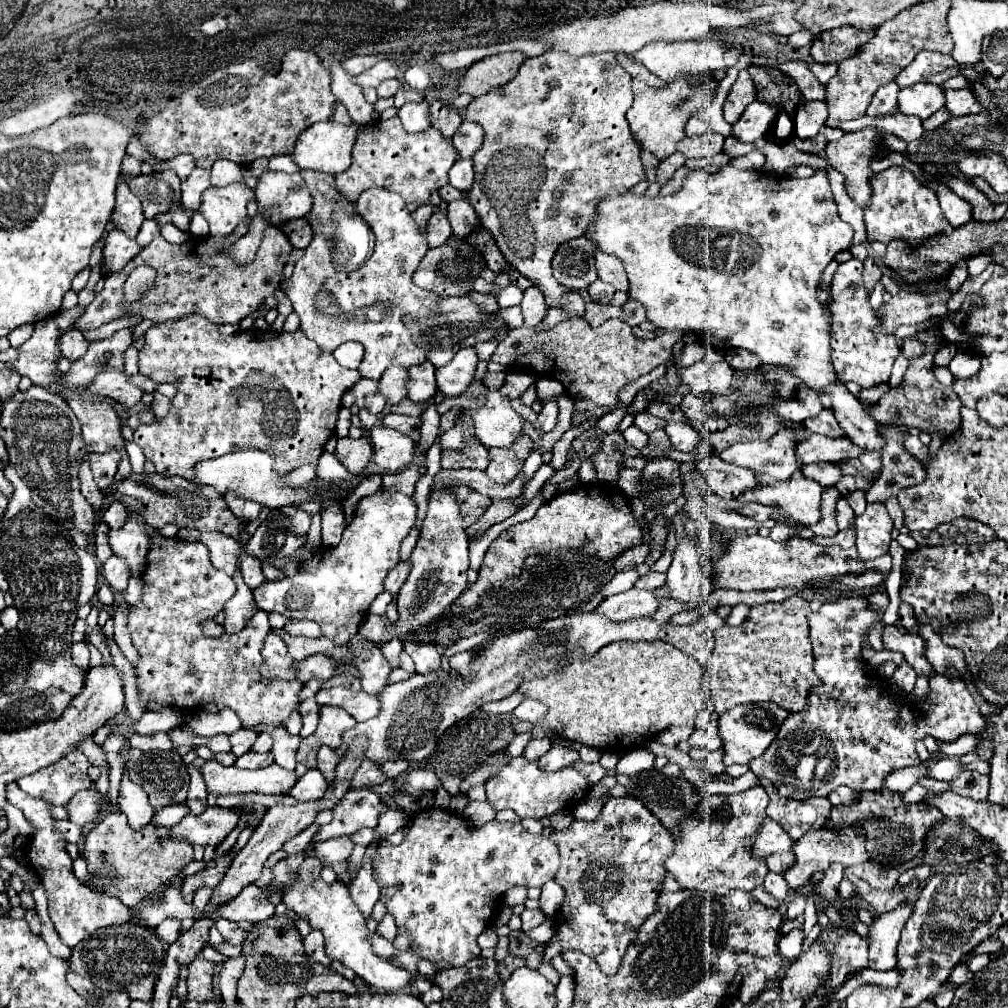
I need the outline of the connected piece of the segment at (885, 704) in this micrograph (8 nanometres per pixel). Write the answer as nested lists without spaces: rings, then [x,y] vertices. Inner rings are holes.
[[[859,595],[841,597],[831,603],[823,603],[817,613],[809,615],[809,641],[813,645],[815,655],[815,675],[821,685],[813,687],[809,695],[809,703],[803,713],[791,713],[787,721],[781,725],[777,739],[769,745],[769,749],[749,763],[751,771],[757,777],[767,777],[779,791],[781,797],[791,799],[809,799],[809,797],[827,797],[839,785],[845,785],[853,791],[881,791],[885,787],[885,779],[891,771],[905,769],[911,765],[921,764],[915,753],[915,741],[925,737],[935,737],[941,741],[957,741],[961,735],[981,735],[983,717],[967,691],[961,679],[955,679],[955,671],[951,669],[945,675],[933,675],[931,691],[925,703],[909,705],[909,696],[897,695],[890,690],[882,689],[881,679],[867,675],[867,663],[861,659],[861,645],[865,633],[879,621],[881,617],[867,607],[867,601]]]

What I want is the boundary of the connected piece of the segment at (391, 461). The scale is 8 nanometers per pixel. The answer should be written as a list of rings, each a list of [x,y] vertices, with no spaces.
[[[373,427],[371,443],[373,459],[381,469],[395,473],[413,461],[415,443],[399,431],[393,431],[389,427]]]

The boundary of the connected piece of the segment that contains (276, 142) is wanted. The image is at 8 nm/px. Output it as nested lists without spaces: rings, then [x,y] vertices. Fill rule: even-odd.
[[[293,49],[281,61],[281,71],[271,75],[263,73],[257,61],[243,61],[237,65],[229,65],[225,69],[217,69],[203,81],[189,87],[175,105],[165,107],[159,115],[151,117],[147,129],[141,133],[141,143],[151,157],[161,161],[173,159],[181,153],[189,153],[197,159],[197,167],[209,171],[217,159],[229,159],[237,165],[249,165],[259,157],[273,157],[273,155],[287,155],[293,153],[295,141],[317,121],[337,121],[337,123],[351,123],[347,109],[337,97],[331,93],[331,75],[329,69],[323,67],[321,59],[311,51]]]

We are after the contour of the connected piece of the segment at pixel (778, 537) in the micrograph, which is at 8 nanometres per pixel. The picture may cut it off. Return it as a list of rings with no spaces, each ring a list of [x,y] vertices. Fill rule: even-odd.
[[[777,523],[770,531],[769,537],[777,541],[787,541],[791,537],[791,530],[789,526],[785,523]]]

